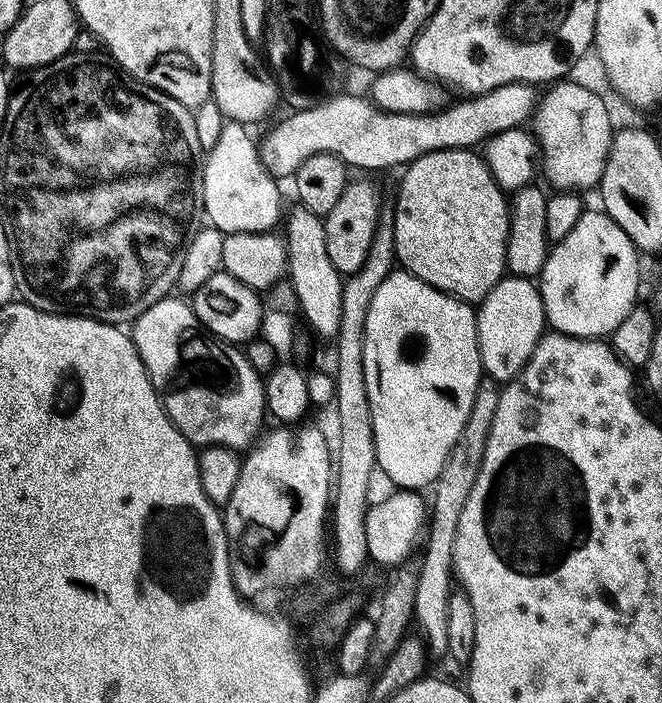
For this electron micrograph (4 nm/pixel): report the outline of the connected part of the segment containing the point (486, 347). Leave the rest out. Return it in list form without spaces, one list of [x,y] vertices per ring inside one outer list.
[[[506,276],[500,280],[477,307],[480,365],[487,377],[489,374],[500,384],[512,380],[537,351],[543,328],[546,316],[539,287],[532,280],[520,277]]]

